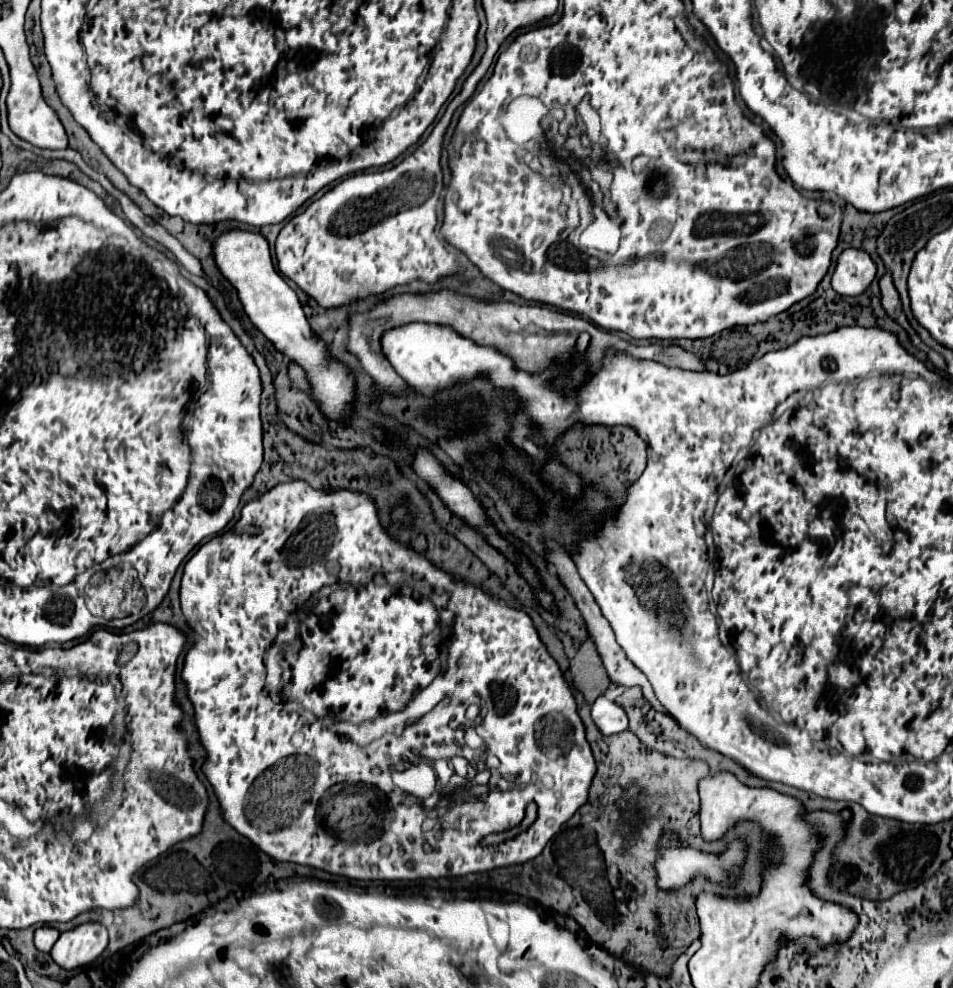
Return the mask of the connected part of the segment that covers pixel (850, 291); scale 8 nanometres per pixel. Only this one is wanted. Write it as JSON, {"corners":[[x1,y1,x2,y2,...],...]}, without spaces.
{"corners":[[844,249,836,261,832,289,840,295,856,297,866,291,876,275,876,265,862,249]]}

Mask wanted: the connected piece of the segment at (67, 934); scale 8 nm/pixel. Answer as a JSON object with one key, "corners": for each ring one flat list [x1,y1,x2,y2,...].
{"corners":[[82,923,64,931,54,943,50,955,64,969,76,969,92,963,108,945,108,929,102,923]]}

